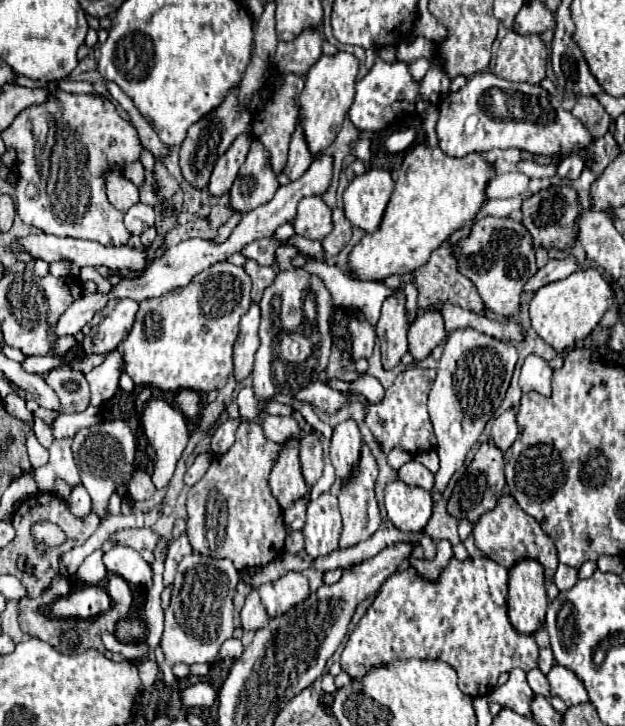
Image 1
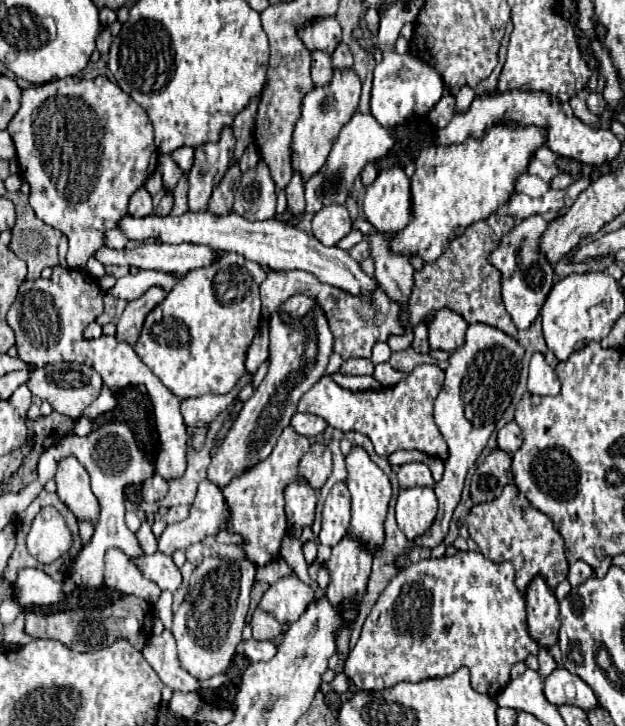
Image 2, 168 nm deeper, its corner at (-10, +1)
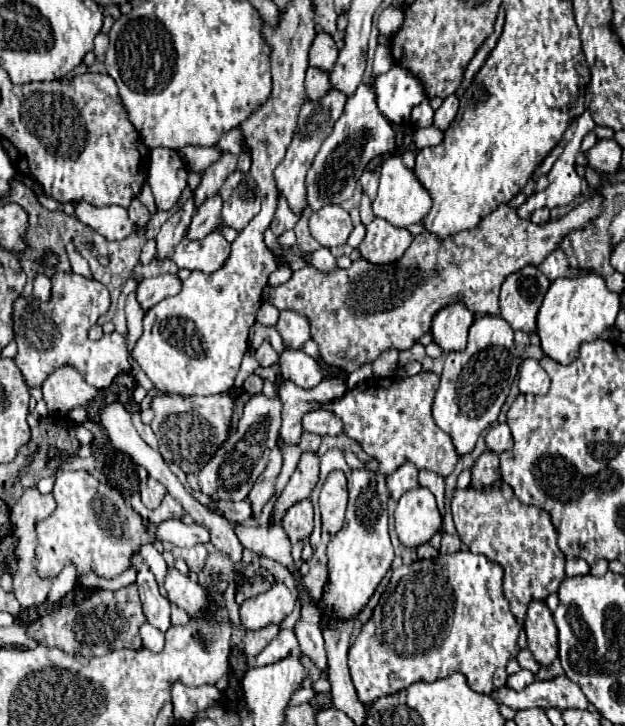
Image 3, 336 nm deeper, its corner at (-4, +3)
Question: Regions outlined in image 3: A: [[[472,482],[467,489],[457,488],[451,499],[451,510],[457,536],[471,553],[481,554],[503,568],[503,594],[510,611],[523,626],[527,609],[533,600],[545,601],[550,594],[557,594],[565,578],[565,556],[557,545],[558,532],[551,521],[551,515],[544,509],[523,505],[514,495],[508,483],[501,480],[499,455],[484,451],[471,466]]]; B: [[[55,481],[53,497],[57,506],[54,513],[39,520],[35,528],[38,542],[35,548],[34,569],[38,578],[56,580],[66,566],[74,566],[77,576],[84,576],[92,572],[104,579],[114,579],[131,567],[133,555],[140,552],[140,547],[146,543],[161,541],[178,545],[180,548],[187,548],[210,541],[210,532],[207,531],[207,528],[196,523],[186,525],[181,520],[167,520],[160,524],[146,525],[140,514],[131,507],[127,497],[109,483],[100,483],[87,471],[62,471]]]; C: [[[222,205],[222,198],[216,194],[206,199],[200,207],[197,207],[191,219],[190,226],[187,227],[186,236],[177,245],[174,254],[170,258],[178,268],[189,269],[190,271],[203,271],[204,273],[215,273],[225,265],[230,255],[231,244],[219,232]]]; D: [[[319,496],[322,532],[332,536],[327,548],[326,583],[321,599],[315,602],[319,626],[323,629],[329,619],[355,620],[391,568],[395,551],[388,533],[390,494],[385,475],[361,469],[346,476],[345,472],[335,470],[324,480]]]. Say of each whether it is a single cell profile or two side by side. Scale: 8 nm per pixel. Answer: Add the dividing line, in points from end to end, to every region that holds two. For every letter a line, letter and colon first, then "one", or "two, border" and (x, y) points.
A: two, border (500, 480), (495, 480), (481, 488), (470, 486)
B: one
C: two, border (218, 230), (214, 229), (198, 240), (185, 237)
D: two, border (347, 476), (348, 500), (346, 502), (344, 520), (342, 526), (332, 536)

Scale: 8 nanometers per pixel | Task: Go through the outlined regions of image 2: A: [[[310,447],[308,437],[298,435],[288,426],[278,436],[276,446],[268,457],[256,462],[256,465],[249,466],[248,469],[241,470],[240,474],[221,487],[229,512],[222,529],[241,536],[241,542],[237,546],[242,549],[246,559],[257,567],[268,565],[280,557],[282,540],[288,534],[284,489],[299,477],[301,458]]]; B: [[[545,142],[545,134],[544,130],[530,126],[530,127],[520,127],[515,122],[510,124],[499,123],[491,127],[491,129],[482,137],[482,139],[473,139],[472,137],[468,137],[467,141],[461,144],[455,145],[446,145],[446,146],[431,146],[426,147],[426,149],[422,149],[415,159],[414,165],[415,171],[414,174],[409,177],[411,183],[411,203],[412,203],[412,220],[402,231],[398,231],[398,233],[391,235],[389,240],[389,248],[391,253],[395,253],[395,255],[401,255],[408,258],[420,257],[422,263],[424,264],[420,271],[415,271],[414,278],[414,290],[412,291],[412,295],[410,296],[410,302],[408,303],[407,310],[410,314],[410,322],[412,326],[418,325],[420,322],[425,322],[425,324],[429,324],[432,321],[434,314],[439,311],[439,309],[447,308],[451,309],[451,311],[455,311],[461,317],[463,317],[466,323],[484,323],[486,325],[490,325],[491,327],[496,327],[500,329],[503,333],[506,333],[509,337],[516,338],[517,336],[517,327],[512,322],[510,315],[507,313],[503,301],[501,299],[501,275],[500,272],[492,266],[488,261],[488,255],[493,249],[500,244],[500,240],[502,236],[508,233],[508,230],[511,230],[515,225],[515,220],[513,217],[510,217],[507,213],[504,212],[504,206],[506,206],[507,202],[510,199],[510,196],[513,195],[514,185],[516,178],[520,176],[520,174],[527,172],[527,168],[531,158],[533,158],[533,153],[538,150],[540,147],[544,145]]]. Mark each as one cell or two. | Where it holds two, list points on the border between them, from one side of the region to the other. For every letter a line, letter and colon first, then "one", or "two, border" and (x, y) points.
A: one
B: two, border (502, 210), (472, 222), (447, 245), (437, 258), (432, 262), (424, 264)

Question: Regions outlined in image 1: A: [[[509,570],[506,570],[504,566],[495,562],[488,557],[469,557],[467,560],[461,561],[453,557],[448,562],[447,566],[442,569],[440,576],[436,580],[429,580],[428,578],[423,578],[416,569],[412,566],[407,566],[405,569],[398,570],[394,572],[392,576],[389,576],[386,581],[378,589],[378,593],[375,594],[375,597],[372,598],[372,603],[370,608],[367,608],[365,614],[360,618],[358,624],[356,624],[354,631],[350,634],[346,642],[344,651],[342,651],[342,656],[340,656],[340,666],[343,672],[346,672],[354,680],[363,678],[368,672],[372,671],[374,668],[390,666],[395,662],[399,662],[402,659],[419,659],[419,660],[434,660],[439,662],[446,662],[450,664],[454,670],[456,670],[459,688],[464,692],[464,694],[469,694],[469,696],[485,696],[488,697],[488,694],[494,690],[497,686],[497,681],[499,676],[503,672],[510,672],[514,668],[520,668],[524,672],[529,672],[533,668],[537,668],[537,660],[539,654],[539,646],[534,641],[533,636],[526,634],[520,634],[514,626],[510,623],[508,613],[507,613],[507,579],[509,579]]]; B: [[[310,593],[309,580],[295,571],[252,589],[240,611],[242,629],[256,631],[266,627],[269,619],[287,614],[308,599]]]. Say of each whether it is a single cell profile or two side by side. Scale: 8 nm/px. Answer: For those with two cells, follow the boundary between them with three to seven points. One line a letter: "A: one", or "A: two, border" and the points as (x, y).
A: one
B: two, border (257, 589), (259, 602), (269, 618)

